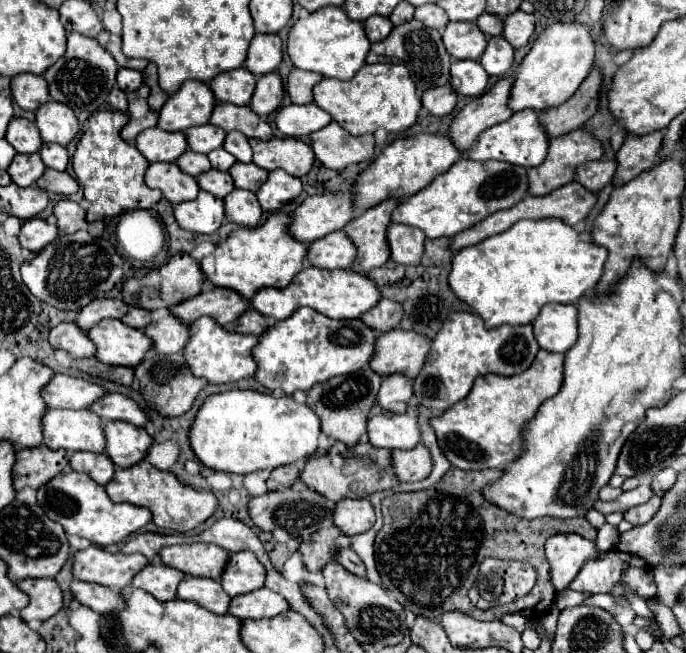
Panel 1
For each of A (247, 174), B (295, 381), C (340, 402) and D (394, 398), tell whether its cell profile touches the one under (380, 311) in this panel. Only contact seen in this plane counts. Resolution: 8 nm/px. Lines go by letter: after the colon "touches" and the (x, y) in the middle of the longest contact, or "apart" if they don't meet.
A: apart
B: touches (368, 326)
C: apart
D: apart

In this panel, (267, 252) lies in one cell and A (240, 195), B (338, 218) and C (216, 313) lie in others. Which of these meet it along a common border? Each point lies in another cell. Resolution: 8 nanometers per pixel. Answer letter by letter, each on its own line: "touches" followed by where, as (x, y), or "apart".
A: touches (248, 226)
B: touches (291, 235)
C: touches (230, 289)

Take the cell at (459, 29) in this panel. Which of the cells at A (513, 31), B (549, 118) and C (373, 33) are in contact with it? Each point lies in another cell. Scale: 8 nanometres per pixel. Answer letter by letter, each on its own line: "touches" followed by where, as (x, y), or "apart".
A: apart
B: apart
C: apart

